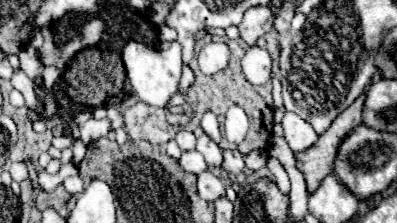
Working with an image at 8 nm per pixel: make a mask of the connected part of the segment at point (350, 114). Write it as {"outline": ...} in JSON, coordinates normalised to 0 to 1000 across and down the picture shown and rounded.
{"outline":[[[922,408],[841,534],[841,552],[826,570],[826,587],[806,605],[791,659],[781,659],[776,677],[746,686],[746,740],[766,776],[781,865],[796,857],[806,812],[836,767],[836,731],[851,695],[851,668],[866,614],[877,614],[877,596],[912,552],[917,444],[922,444]]]}

